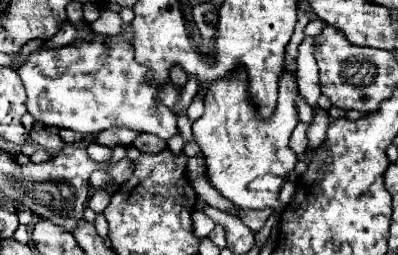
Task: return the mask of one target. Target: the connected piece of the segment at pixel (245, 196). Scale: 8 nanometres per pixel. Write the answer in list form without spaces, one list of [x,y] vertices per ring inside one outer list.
[[[244,70],[212,84],[212,92],[204,100],[204,116],[192,124],[194,138],[206,158],[206,174],[212,188],[238,208],[280,208],[280,188],[294,170],[298,156],[288,148],[292,130],[298,124],[296,114],[298,86],[290,72],[282,72],[278,106],[272,120],[258,120],[256,106],[248,102],[248,82]]]

